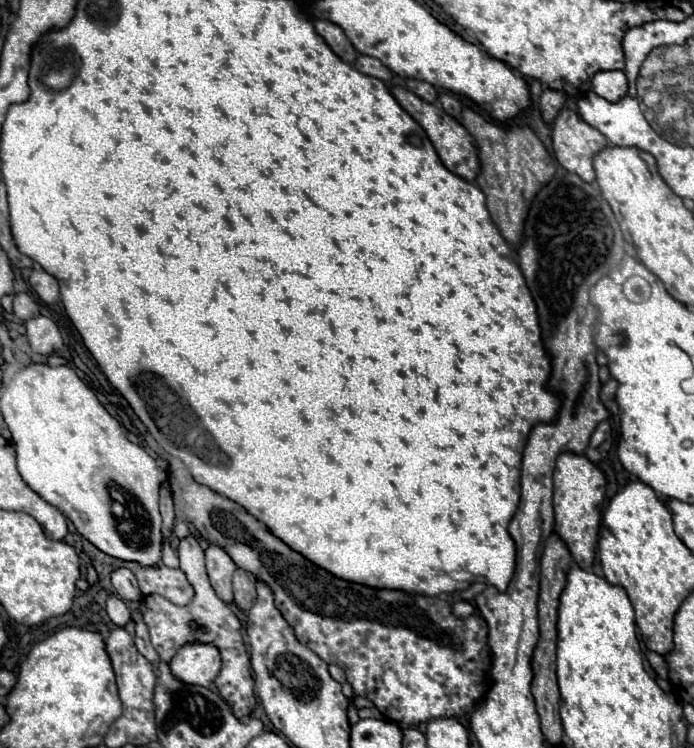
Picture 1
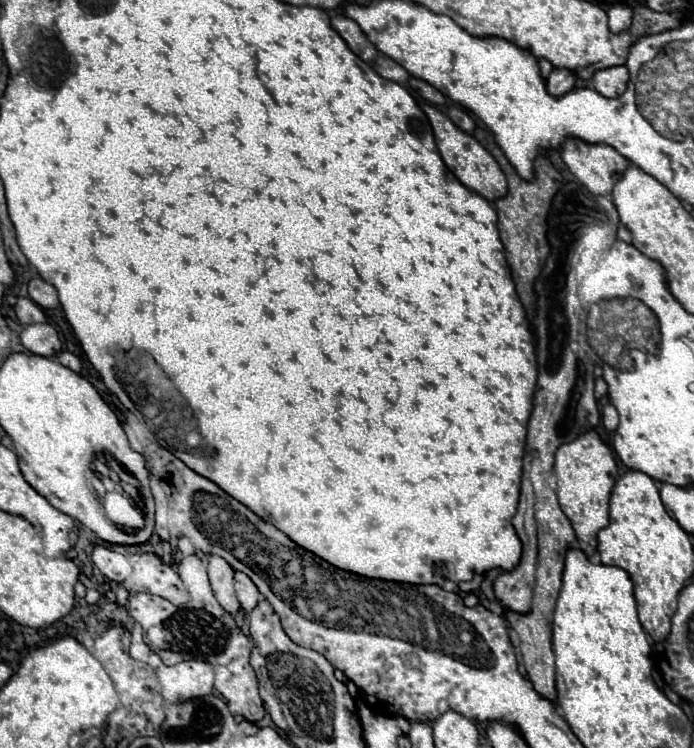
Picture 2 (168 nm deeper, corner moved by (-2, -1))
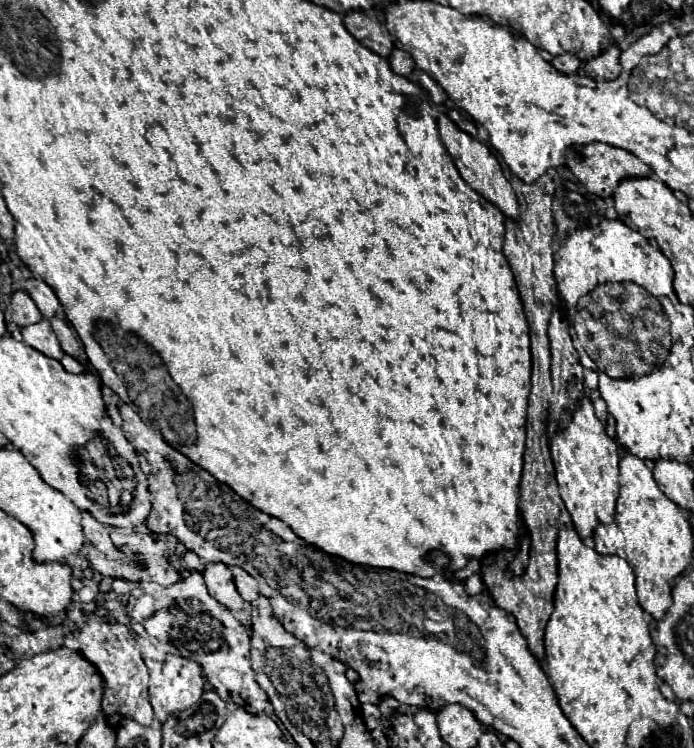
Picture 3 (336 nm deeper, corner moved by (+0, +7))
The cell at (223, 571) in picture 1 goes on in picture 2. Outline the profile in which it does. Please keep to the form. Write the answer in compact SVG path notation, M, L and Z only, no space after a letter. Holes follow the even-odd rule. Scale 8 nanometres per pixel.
M210 556L208 578L210 578L214 596L220 602L220 606L224 610L228 610L230 614L236 614L240 610L240 604L238 604L238 598L234 594L234 586L232 586L232 580L234 580L232 566L220 556Z

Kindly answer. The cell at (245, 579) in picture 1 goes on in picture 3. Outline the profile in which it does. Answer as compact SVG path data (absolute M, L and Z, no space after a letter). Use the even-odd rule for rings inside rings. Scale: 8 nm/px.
M232 566L230 570L232 570L232 578L234 578L234 584L236 584L238 594L242 596L242 600L246 600L246 602L256 600L258 598L256 580L250 574L246 574L242 568L238 568L238 566Z

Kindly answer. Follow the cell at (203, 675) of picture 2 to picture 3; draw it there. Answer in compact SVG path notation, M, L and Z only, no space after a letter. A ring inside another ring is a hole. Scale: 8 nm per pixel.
M142 652L142 660L150 672L150 684L148 684L148 702L154 710L154 718L162 724L168 720L174 712L190 708L202 692L204 678L200 674L200 668L186 658L178 658L172 654L158 654L158 652Z

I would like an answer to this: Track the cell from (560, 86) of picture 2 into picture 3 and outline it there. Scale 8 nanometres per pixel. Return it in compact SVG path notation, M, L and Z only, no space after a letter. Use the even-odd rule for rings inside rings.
M564 52L564 54L560 54L560 56L556 56L554 60L552 60L552 66L558 70L558 72L564 72L564 74L572 74L572 72L576 72L578 68L580 68L580 58L578 56L574 56L574 54L570 54L570 52Z

